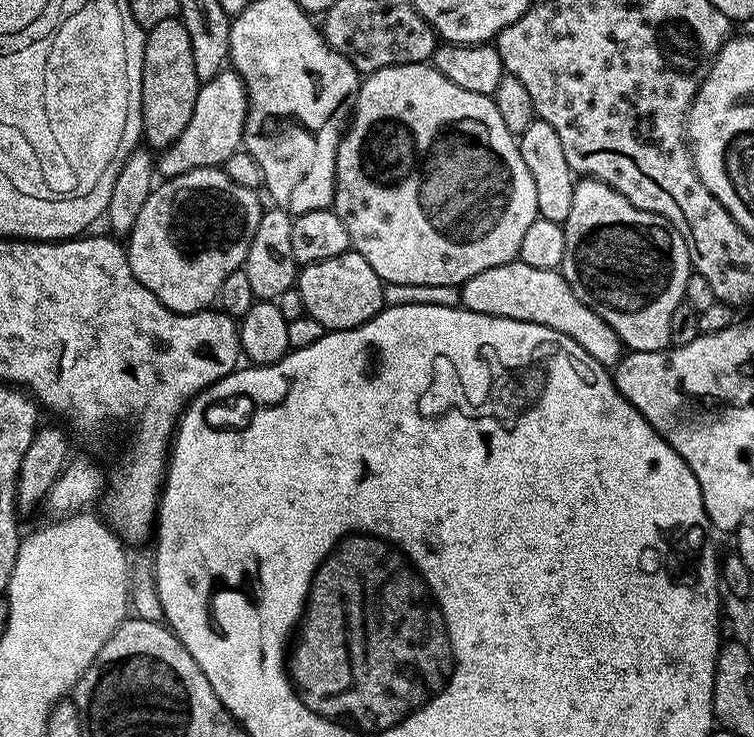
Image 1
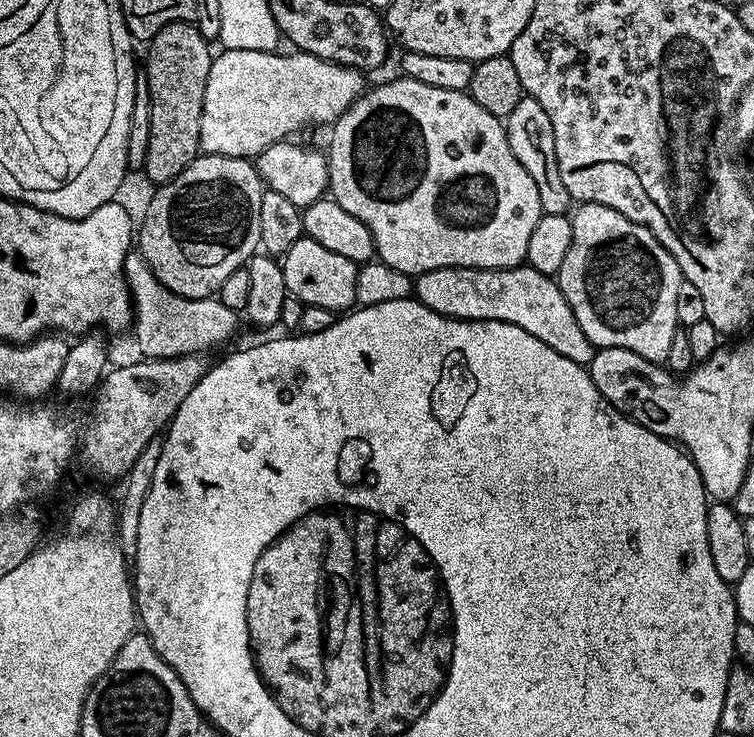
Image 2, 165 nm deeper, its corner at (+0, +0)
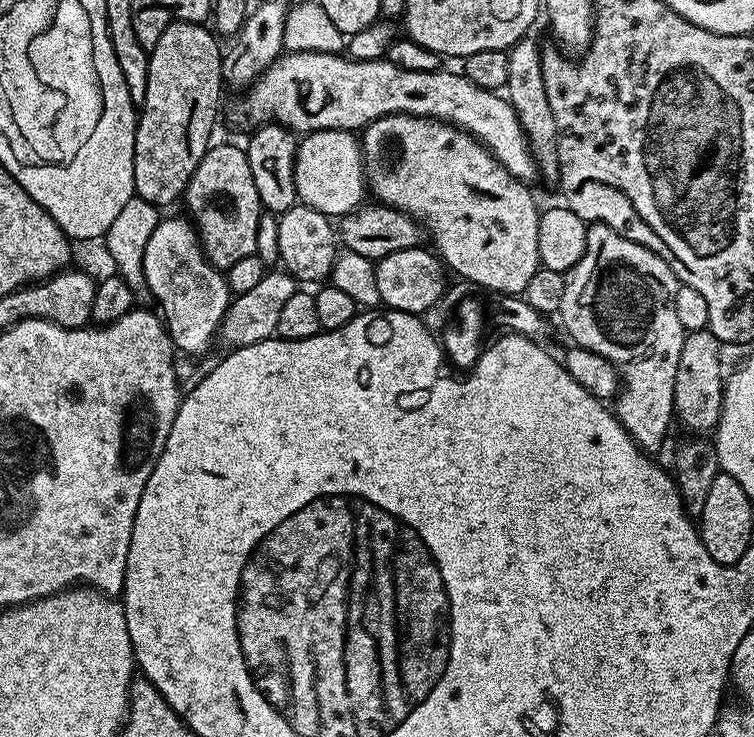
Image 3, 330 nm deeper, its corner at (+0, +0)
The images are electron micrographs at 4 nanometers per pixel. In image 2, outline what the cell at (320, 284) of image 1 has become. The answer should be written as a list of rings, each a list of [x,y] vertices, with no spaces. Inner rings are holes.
[[[303,235],[298,242],[282,257],[285,274],[285,290],[294,300],[301,300],[304,305],[322,306],[333,314],[344,314],[356,304],[356,270],[358,265],[342,254],[334,254],[326,246],[314,242],[314,238]]]

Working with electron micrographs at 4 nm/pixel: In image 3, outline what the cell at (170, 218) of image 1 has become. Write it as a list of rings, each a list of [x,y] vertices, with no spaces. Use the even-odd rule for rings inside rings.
[[[213,143],[194,170],[182,200],[188,203],[187,215],[200,235],[204,256],[215,268],[227,270],[255,253],[262,209],[254,177],[250,175],[248,154],[243,147]]]

